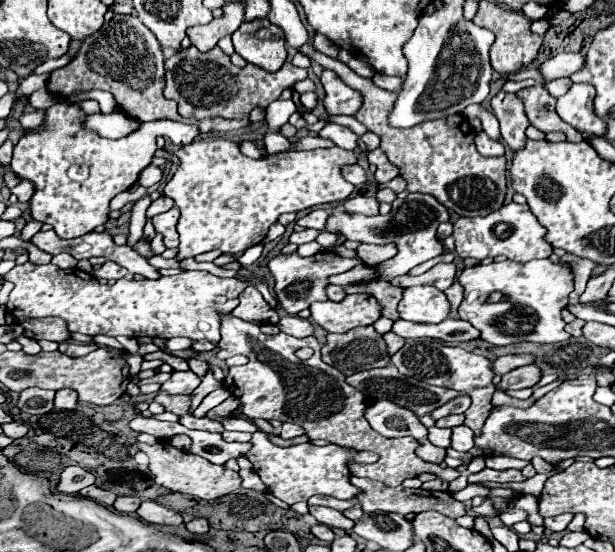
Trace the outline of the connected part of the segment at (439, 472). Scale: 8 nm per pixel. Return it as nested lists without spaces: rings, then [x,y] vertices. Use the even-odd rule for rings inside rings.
[[[232,313],[222,315],[222,339],[220,339],[220,351],[218,359],[228,359],[236,353],[248,355],[248,363],[240,367],[230,367],[228,381],[232,385],[234,393],[242,401],[242,413],[248,417],[260,417],[266,421],[280,419],[280,421],[294,421],[306,429],[306,435],[316,439],[326,439],[330,443],[336,443],[340,447],[356,449],[356,451],[374,451],[378,455],[378,461],[370,464],[358,464],[349,462],[349,468],[354,476],[382,481],[388,487],[402,485],[404,479],[416,477],[420,473],[432,473],[444,481],[454,481],[460,477],[458,469],[442,467],[434,463],[422,461],[414,449],[416,439],[414,437],[398,437],[398,439],[386,439],[374,429],[370,429],[370,423],[364,417],[364,395],[358,393],[352,385],[346,383],[346,377],[326,365],[320,357],[322,343],[318,343],[316,337],[304,337],[296,339],[286,333],[278,335],[264,335],[260,331],[258,323],[242,321],[234,317]],[[302,347],[314,349],[312,357],[298,359],[296,351]]]

